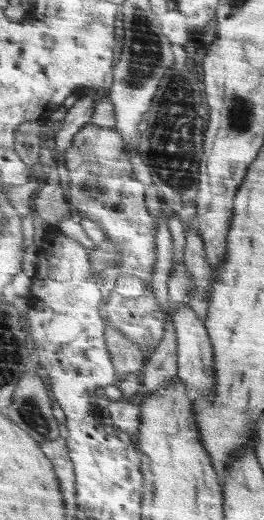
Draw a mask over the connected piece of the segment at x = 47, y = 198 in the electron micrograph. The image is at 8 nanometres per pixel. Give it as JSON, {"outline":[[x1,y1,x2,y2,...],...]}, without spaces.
{"outline":[[58,170,51,172,48,183,38,192,33,199,36,208,35,215,40,216,49,225,57,225,63,217,69,217,71,212,67,205,67,198,58,180]]}

